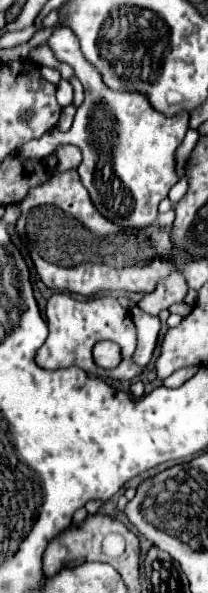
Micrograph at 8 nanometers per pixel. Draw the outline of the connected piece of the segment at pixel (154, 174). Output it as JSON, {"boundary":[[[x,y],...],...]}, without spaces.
{"boundary":[[[56,27],[46,45],[58,61],[68,63],[76,71],[76,77],[84,85],[86,99],[82,107],[78,107],[70,131],[62,133],[52,129],[40,139],[18,147],[20,155],[24,159],[44,159],[58,145],[70,143],[80,147],[84,159],[78,167],[78,175],[94,207],[122,229],[144,229],[152,225],[158,217],[158,203],[168,197],[168,191],[178,181],[176,149],[186,135],[188,113],[180,111],[168,117],[156,111],[148,99],[136,91],[112,91],[104,87],[100,73],[80,55],[80,43],[76,43],[68,27],[64,27],[64,31]]]}

